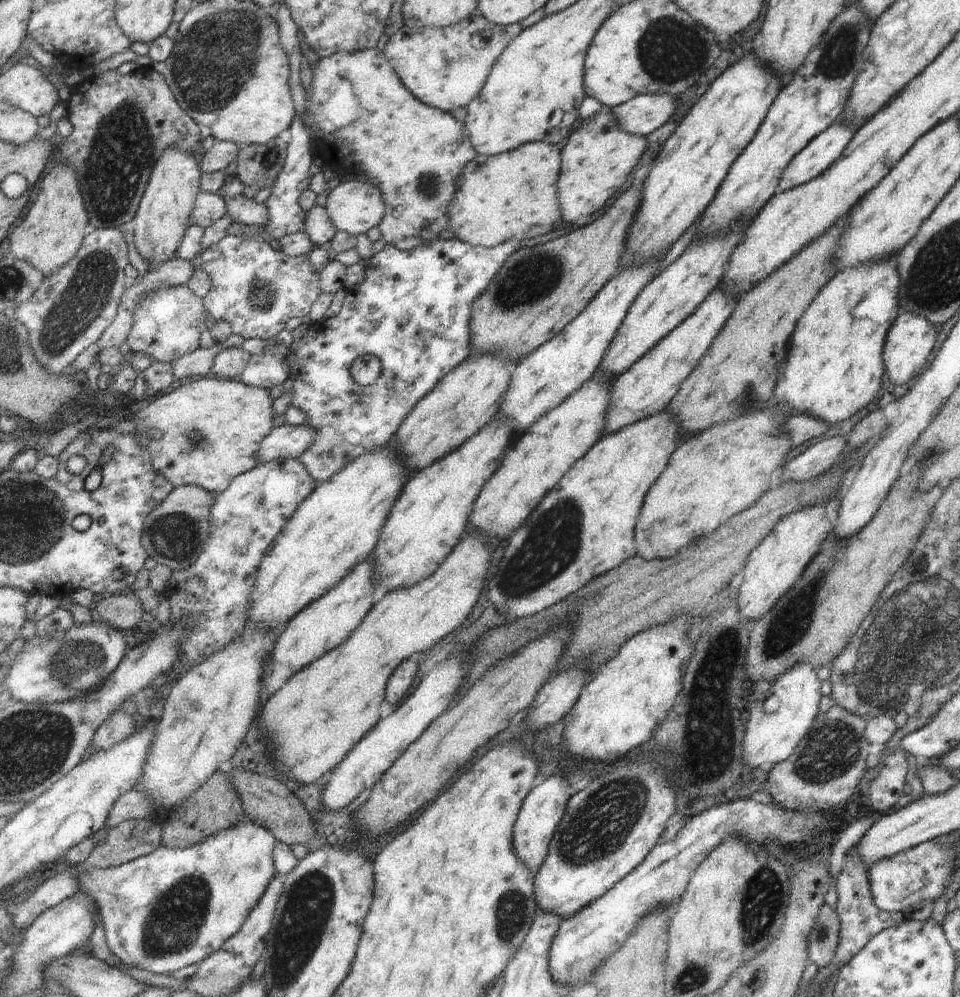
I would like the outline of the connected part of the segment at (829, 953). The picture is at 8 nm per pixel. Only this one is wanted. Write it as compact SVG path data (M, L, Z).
M827 904L821 905L817 910L817 916L813 920L813 926L807 934L807 960L818 968L827 966L837 948L838 918L833 908Z

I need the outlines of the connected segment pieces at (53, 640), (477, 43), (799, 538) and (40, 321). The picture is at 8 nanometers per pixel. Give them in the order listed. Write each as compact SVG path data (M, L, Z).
M105 622L74 624L70 629L49 634L37 634L29 638L24 644L22 652L12 662L8 676L3 687L8 689L11 695L19 701L33 704L55 704L65 702L73 698L81 698L89 692L97 692L109 676L113 674L126 655L127 644L121 630L115 630L112 625Z
M481 14L450 27L419 27L405 23L390 36L384 54L404 85L424 104L445 112L467 108L488 83L497 60L523 32L521 26L497 26Z
M813 504L790 512L759 542L742 567L743 582L737 596L737 610L743 618L761 618L777 604L777 600L795 584L805 566L819 552L821 543L830 534L832 524L825 517L824 505Z
M90 229L77 256L55 274L44 277L33 298L15 311L28 328L28 341L37 360L55 376L68 372L89 346L98 344L117 318L128 287L125 268L129 266L129 258L124 229Z

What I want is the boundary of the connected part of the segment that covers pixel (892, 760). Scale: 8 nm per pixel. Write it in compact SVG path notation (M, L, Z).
M881 747L877 763L877 778L869 784L869 802L876 816L888 813L903 795L907 774L907 760L903 750L896 747Z

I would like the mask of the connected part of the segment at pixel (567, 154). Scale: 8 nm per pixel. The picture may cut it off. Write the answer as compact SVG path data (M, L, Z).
M603 106L593 117L585 118L585 120L581 119L572 131L572 135L568 138L566 145L562 148L559 188L561 212L565 212L565 222L575 222L575 220L579 220L583 216L587 218L587 216L593 216L595 212L599 212L615 194L619 194L623 190L631 170L635 168L645 150L647 150L645 136L625 132L625 128L621 128L621 122L617 120L617 116L613 114L612 109Z

